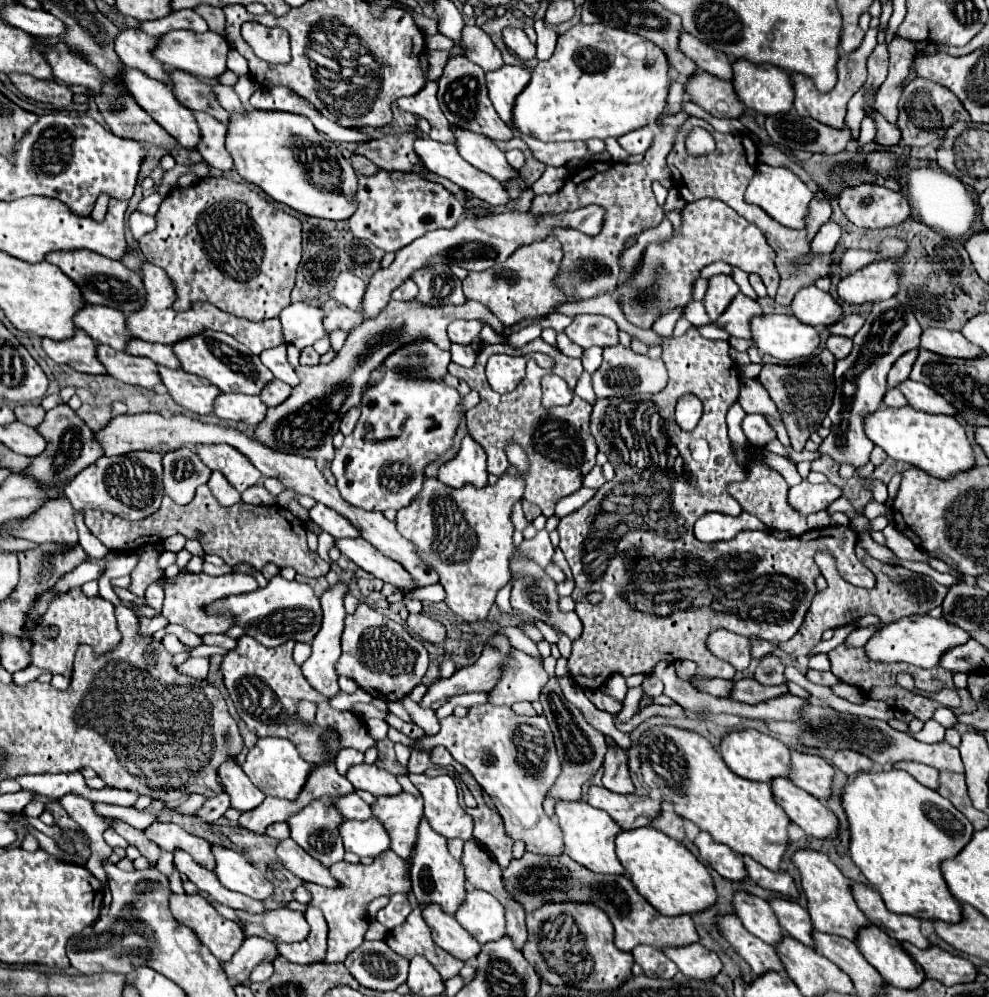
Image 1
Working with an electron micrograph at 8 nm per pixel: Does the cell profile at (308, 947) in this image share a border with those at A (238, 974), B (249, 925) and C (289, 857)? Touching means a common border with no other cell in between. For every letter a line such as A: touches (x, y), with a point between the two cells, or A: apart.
A: touches (278, 951)
B: touches (301, 940)
C: apart

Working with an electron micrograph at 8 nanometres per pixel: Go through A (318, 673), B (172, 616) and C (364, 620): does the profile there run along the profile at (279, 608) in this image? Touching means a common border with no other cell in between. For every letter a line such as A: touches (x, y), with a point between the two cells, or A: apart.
A: touches (320, 621)
B: touches (222, 597)
C: apart

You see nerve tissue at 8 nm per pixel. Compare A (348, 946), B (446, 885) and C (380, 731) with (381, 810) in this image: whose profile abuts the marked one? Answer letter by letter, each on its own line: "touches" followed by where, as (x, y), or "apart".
A: touches (399, 856)
B: touches (414, 839)
C: apart

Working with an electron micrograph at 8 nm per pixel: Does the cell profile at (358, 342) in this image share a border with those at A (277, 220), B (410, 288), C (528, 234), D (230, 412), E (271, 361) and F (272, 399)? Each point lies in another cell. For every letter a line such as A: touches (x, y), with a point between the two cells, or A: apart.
A: apart
B: touches (401, 300)
C: touches (372, 317)
D: touches (263, 416)
E: touches (297, 377)
F: touches (282, 401)

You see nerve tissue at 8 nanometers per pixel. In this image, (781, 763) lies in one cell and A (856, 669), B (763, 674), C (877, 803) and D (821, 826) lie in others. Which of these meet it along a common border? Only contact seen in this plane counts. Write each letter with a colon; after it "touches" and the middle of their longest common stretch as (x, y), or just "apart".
A: apart
B: apart
C: apart
D: touches (777, 776)

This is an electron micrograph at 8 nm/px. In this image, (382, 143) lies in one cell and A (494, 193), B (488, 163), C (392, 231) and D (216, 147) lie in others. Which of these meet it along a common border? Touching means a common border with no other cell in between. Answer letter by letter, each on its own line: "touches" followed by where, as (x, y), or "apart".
A: touches (415, 152)
B: apart
C: touches (401, 171)
D: apart

